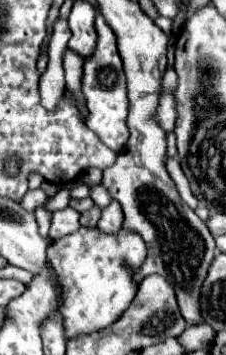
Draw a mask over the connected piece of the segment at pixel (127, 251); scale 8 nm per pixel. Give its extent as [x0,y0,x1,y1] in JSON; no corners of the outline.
[47,225,147,337]

